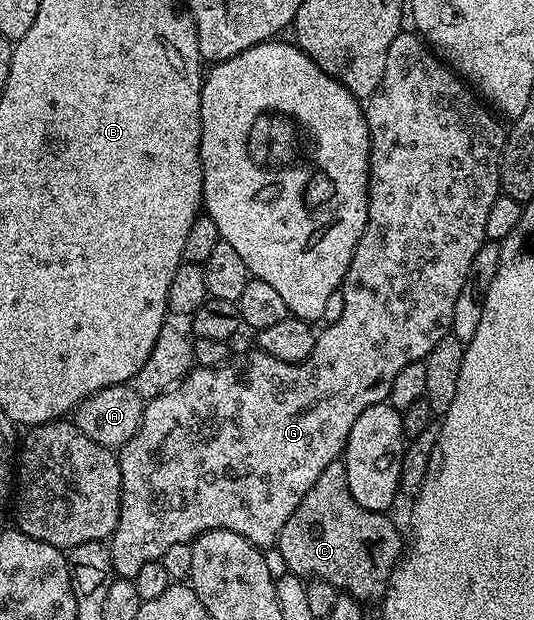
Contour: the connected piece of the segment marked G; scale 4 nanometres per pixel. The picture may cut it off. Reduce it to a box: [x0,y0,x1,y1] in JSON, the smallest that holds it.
[108,32,506,578]

